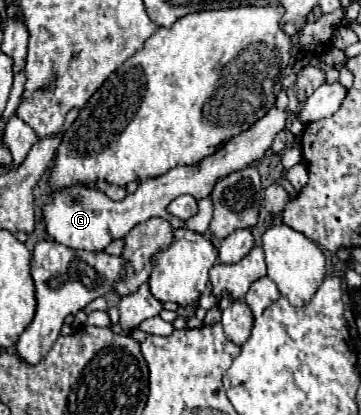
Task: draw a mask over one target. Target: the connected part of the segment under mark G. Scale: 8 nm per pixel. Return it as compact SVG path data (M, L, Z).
M274 106L272 110L268 110L268 114L264 118L260 118L260 122L252 124L246 132L240 132L238 136L228 140L222 148L218 148L212 156L204 158L198 166L176 166L158 178L142 180L138 184L138 190L134 194L128 194L120 202L110 200L98 188L92 188L86 184L58 188L52 192L50 202L46 202L42 206L42 220L44 220L46 232L52 240L56 240L72 250L102 252L112 240L124 238L136 224L146 222L152 216L160 216L160 218L168 220L174 229L183 228L184 221L170 216L166 212L166 206L180 194L190 194L196 200L200 200L212 192L212 186L220 178L224 178L236 170L242 170L256 160L262 160L264 152L272 146L274 136L286 128L286 120L288 120L288 114Z

